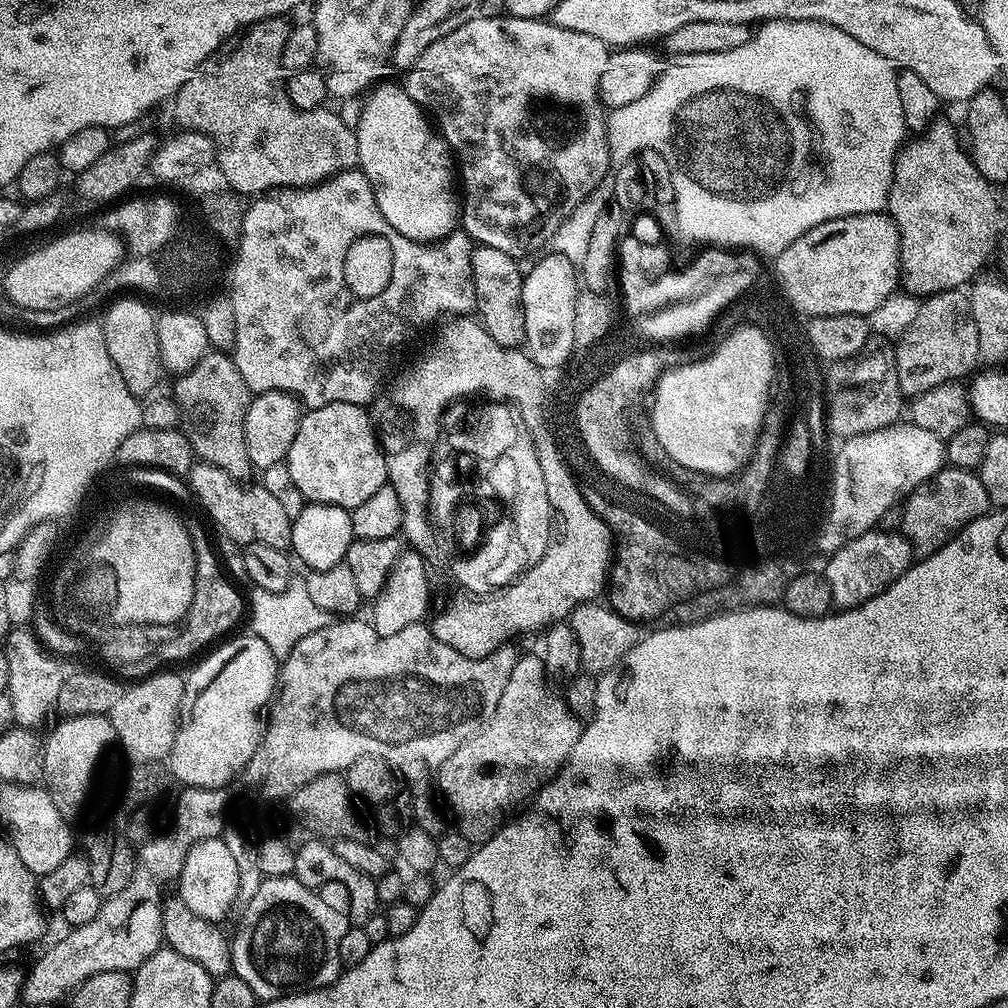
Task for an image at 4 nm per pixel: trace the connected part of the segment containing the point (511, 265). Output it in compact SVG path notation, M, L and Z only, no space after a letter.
M481 244L472 250L472 277L476 291L476 312L479 323L503 348L519 349L524 344L526 334L526 318L522 306L522 286L524 277L519 268L517 257L502 254L502 250L494 250L494 246Z

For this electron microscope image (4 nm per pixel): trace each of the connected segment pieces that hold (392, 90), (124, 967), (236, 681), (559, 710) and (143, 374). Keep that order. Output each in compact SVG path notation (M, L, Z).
M399 83L383 84L373 87L370 95L363 101L361 120L354 129L360 155L359 171L363 172L374 190L378 210L382 210L386 222L390 222L390 226L394 226L398 234L421 242L439 242L457 231L458 221L462 216L458 188L457 185L456 188L452 185L452 176L454 180L453 153L443 136L434 127L433 121L429 119L424 109L418 106L418 102L410 98L410 94L404 87Z
M123 889L118 893L118 898L107 897L101 903L98 915L86 926L77 928L69 927L68 933L61 940L56 940L52 945L47 945L43 949L45 954L50 958L50 994L54 994L57 1002L63 1001L69 994L75 993L86 978L94 974L103 972L127 972L135 973L137 968L150 958L162 946L164 931L162 930L162 914L158 914L158 928L150 926L150 896L148 898L138 898L138 896L126 896L126 890Z
M246 634L240 640L240 645L236 648L236 653L205 682L201 688L191 689L190 694L185 695L184 701L180 703L180 722L176 730L176 737L174 738L174 746L172 747L172 752L168 757L166 757L166 767L170 773L171 779L176 780L180 783L180 786L184 788L207 788L209 790L220 790L223 789L223 784L228 784L232 779L239 777L245 766L250 762L250 758L254 754L254 750L258 750L260 745L260 738L264 734L264 729L266 727L265 721L262 719L262 713L269 707L270 701L273 699L274 693L278 688L278 661L274 653L271 652L270 646L263 641L262 638L253 635Z
M521 655L514 670L510 670L510 682L506 682L506 690L502 690L502 698L487 724L465 744L458 746L458 750L454 750L454 754L450 754L446 762L442 762L438 773L440 788L456 815L455 827L472 841L473 845L483 844L501 827L502 820L492 816L492 804L498 815L507 817L511 808L519 809L525 802L531 801L548 781L560 773L560 767L570 758L570 750L574 750L578 742L582 721L571 712L565 701L559 695L556 697L548 687L550 681L544 671L543 659L539 655Z
M120 300L107 305L108 313L102 317L106 350L129 391L137 398L144 398L162 377L160 351L156 337L156 316L140 300Z

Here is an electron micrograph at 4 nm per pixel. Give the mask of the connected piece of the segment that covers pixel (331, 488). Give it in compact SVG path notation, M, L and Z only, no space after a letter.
M334 402L330 406L305 411L300 417L298 434L294 434L294 446L290 446L286 463L290 478L294 478L294 486L302 490L305 501L313 504L342 506L351 510L362 506L370 494L375 494L383 484L388 483L384 449L380 447L372 417L361 405L350 402Z

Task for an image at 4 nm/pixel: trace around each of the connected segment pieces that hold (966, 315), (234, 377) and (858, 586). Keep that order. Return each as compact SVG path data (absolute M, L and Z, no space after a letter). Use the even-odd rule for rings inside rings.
M960 290L927 297L895 349L900 391L905 397L915 398L934 390L934 386L963 381L963 376L980 360L978 329L971 316L969 297Z
M215 350L209 351L190 369L179 377L174 399L180 405L179 427L192 446L192 451L203 463L224 470L237 482L248 482L254 475L250 454L246 454L246 410L250 393L238 366L231 355Z
M873 530L848 540L846 546L831 553L827 560L828 565L823 565L822 571L830 582L832 603L840 610L857 608L870 602L870 598L886 591L914 563L912 547L908 539L899 531L883 530Z

